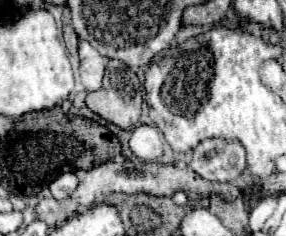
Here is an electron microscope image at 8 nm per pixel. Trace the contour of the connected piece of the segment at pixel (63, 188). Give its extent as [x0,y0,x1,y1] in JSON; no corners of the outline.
[50,172,78,200]

